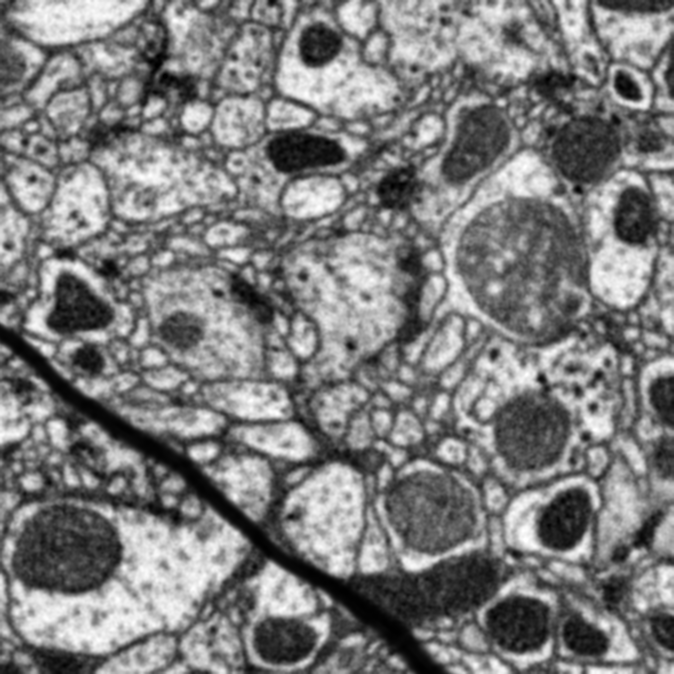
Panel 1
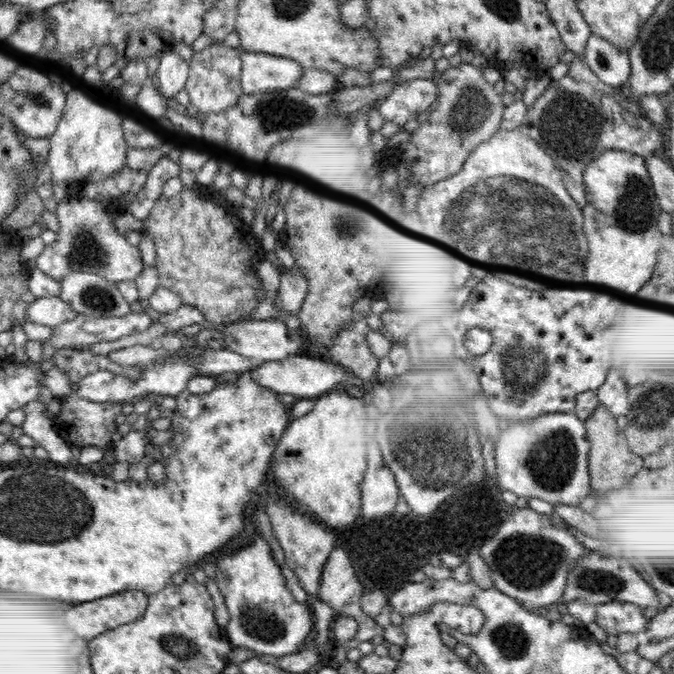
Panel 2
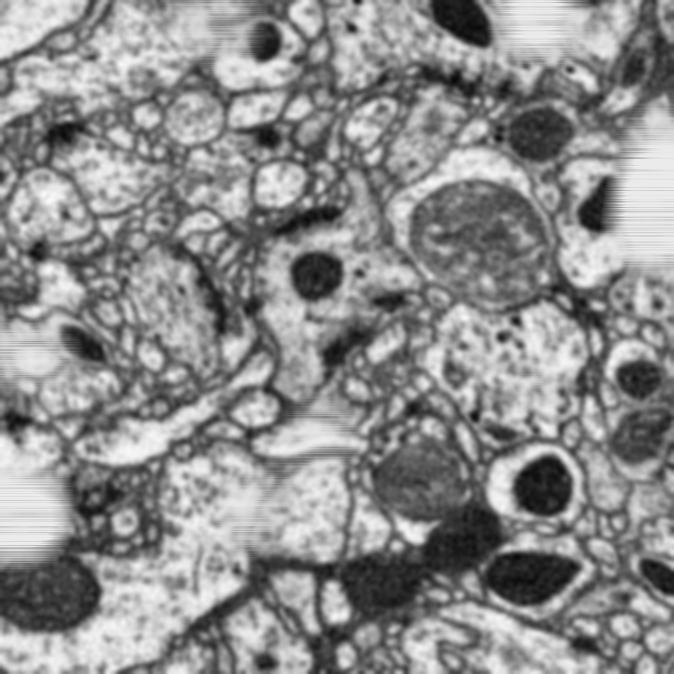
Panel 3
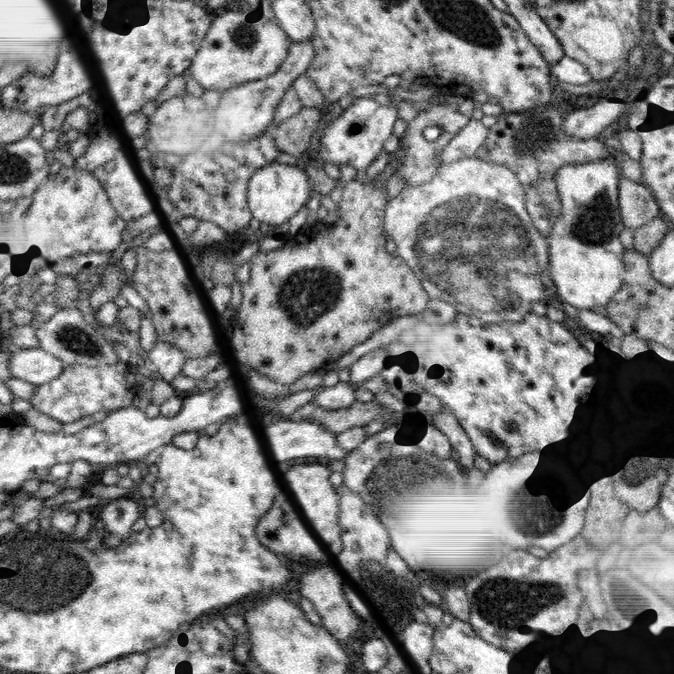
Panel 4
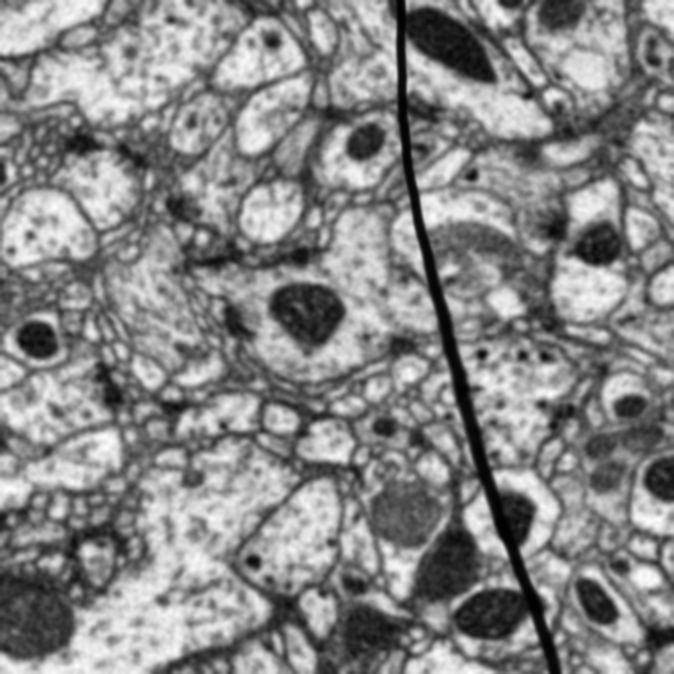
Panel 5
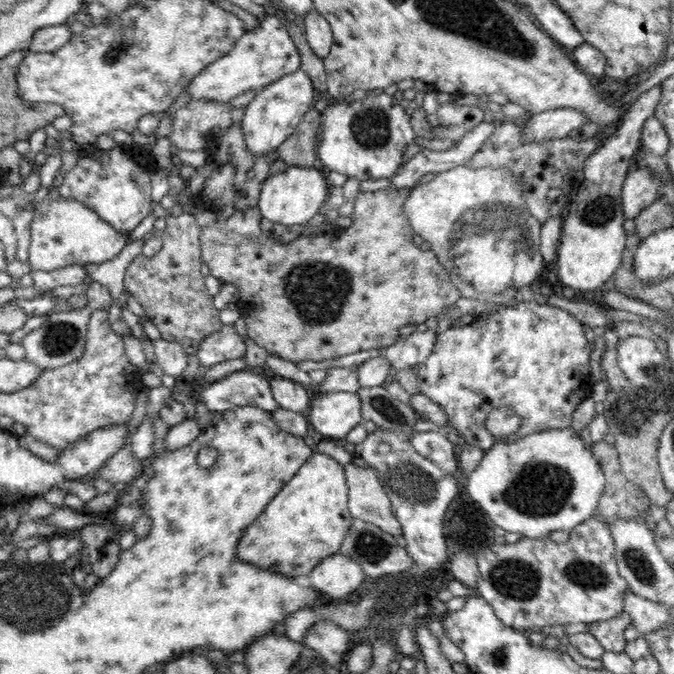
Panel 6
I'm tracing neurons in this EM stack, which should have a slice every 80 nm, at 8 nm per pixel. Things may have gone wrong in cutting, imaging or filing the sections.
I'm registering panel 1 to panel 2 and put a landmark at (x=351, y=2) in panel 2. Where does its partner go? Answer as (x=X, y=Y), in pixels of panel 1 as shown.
(x=365, y=47)

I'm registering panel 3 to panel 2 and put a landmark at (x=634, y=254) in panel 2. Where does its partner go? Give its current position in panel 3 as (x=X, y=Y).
(x=604, y=246)

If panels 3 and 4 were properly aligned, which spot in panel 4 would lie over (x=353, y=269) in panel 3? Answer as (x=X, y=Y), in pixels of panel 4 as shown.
(x=351, y=285)

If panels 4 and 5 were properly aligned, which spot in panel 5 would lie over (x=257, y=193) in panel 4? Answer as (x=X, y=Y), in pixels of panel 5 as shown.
(x=248, y=207)

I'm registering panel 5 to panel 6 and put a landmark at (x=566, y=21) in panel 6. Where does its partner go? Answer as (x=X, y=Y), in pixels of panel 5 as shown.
(x=534, y=61)

